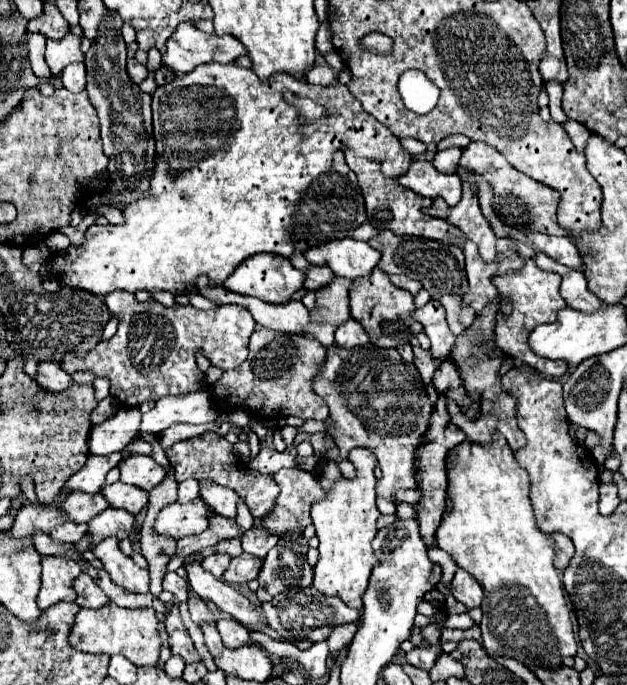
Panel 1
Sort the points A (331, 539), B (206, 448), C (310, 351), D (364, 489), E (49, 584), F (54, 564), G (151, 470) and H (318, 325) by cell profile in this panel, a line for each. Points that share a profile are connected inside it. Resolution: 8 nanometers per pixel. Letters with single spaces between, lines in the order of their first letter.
A D
B
C
E F
G
H

